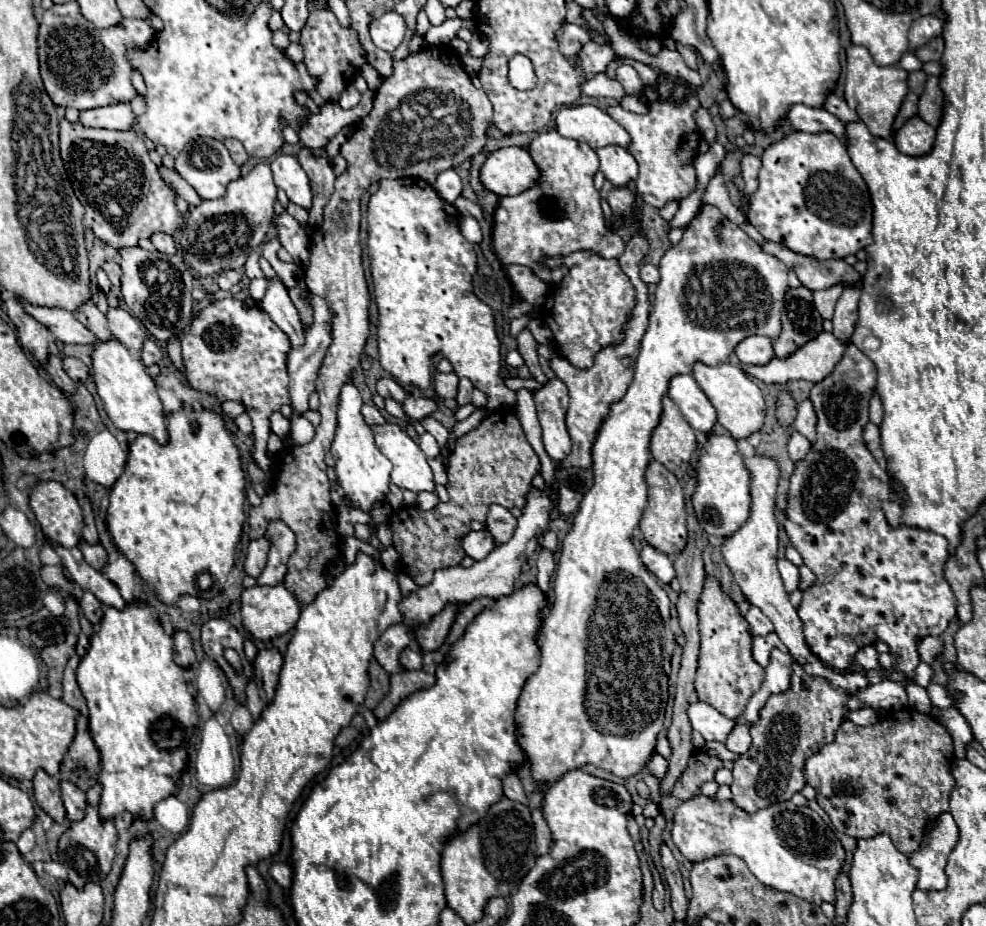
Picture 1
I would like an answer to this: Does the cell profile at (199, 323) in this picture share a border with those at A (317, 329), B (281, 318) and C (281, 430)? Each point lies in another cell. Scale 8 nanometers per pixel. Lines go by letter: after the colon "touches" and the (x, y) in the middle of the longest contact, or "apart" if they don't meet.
A: touches (288, 376)
B: touches (276, 325)
C: touches (269, 420)

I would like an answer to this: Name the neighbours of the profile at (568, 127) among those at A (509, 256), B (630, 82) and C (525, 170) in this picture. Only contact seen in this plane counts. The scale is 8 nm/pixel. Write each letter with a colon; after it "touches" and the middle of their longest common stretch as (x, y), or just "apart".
A: touches (574, 139)
B: apart
C: apart

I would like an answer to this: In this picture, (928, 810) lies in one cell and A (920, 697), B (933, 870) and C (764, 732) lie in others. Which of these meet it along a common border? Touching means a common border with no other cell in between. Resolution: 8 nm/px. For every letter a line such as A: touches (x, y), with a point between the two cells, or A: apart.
A: touches (918, 710)
B: touches (923, 830)
C: touches (819, 749)

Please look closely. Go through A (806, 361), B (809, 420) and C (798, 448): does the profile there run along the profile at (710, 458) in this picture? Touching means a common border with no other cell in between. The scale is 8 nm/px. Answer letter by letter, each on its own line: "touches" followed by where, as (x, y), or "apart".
A: apart
B: apart
C: apart

